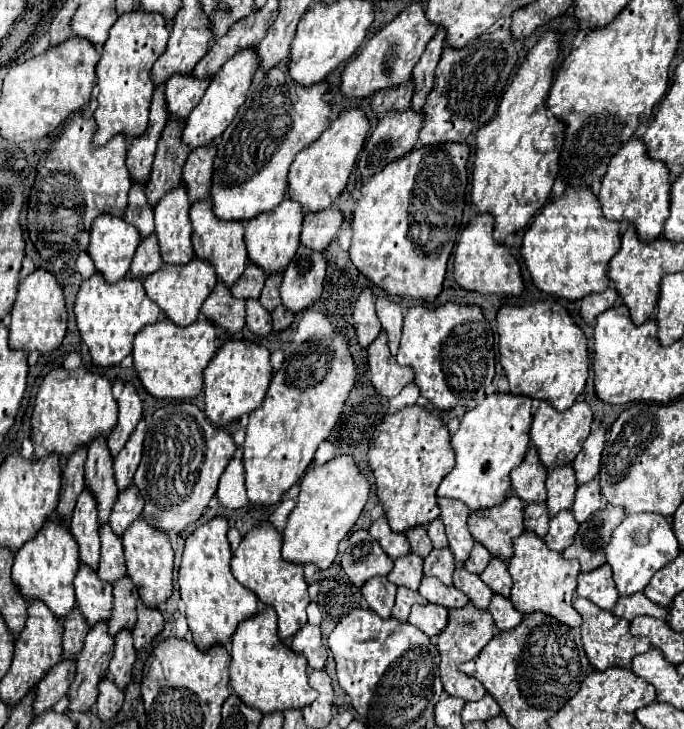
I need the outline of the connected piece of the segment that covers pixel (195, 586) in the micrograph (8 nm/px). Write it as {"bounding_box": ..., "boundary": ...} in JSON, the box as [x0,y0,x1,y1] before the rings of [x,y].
{"bounding_box":[177,517,259,649],"boundary":[[[213,517],[185,539],[177,581],[181,601],[185,603],[187,623],[199,649],[209,649],[215,643],[227,643],[237,625],[243,619],[255,615],[259,609],[259,599],[255,597],[255,593],[239,585],[231,573],[231,545],[227,541],[227,531],[227,519]]]}

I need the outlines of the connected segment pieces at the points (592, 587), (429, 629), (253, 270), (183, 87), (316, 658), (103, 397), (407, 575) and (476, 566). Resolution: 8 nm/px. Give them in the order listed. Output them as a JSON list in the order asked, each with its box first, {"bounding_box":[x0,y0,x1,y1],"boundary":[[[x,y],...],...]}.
[{"bounding_box":[577,565,619,611],"boundary":[[[601,565],[589,573],[581,573],[577,579],[577,595],[593,601],[605,611],[611,611],[619,599],[619,591],[615,589],[615,581],[611,577],[611,567]]]},{"bounding_box":[407,603,447,637],"boundary":[[[431,603],[413,605],[407,621],[419,627],[421,631],[425,631],[429,637],[435,637],[447,625],[447,609],[443,609],[441,605],[431,605]]]},{"bounding_box":[231,263,265,299],"boundary":[[[247,263],[243,275],[237,279],[237,283],[231,287],[231,293],[235,297],[243,297],[243,299],[249,299],[249,297],[259,297],[261,289],[265,285],[265,271],[255,265],[255,263]]]},{"bounding_box":[165,73,209,119],"boundary":[[[187,73],[187,77],[171,77],[165,89],[169,115],[177,119],[187,119],[191,109],[205,95],[207,87],[209,87],[209,81],[195,81],[191,73]]]},{"bounding_box":[291,623,327,669],"boundary":[[[305,623],[299,633],[295,633],[291,641],[291,649],[297,653],[303,653],[307,657],[307,663],[311,669],[323,669],[327,661],[327,651],[321,643],[321,627]]]},{"bounding_box":[31,367,117,459],"boundary":[[[55,367],[43,377],[31,415],[31,427],[35,427],[31,429],[31,439],[35,445],[33,457],[41,459],[51,451],[57,451],[59,455],[71,455],[77,445],[91,443],[97,435],[109,435],[115,427],[115,421],[117,399],[113,397],[111,383],[105,375],[89,369],[87,377],[87,371],[83,369],[67,371],[63,367]]]},{"bounding_box":[387,553,423,589],"boundary":[[[407,553],[405,557],[395,559],[393,571],[387,575],[387,579],[395,585],[405,585],[409,589],[417,589],[419,581],[423,577],[423,557],[417,553]]]},{"bounding_box":[465,543,491,573],"boundary":[[[475,543],[471,549],[471,557],[465,561],[465,569],[471,573],[481,573],[487,567],[489,559],[491,559],[491,553],[483,545]]]}]

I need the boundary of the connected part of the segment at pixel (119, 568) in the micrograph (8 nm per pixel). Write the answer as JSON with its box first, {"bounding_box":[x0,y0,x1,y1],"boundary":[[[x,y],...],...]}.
{"bounding_box":[97,523,125,583],"boundary":[[[109,523],[101,525],[99,535],[101,535],[101,561],[99,561],[97,575],[103,581],[113,583],[113,581],[117,581],[119,577],[125,575],[123,545],[121,545],[121,539],[109,527]]]}

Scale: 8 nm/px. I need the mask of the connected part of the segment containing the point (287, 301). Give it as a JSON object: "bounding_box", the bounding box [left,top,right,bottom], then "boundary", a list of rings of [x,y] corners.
{"bounding_box":[281,245,327,313],"boundary":[[[301,245],[297,249],[297,255],[283,271],[281,283],[283,305],[293,313],[299,313],[307,309],[313,301],[317,301],[323,291],[325,269],[327,259],[323,257],[323,253],[315,253],[313,249]]]}

